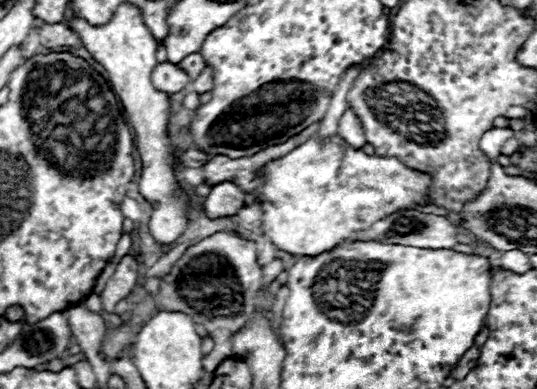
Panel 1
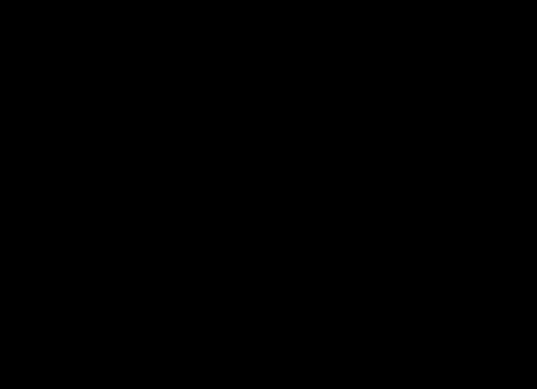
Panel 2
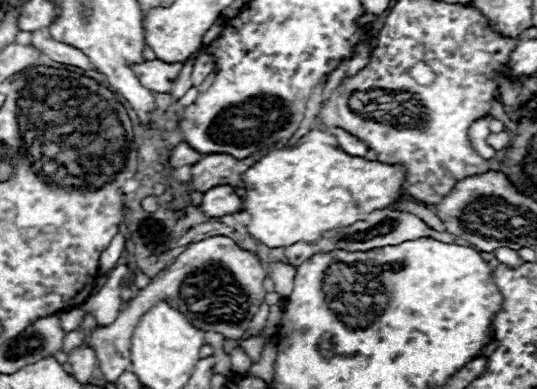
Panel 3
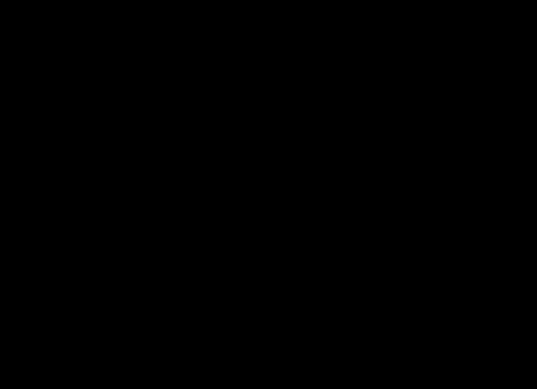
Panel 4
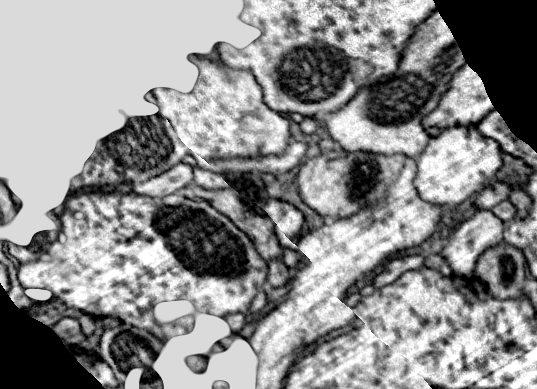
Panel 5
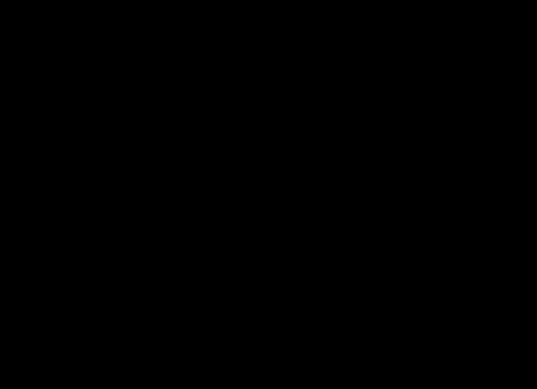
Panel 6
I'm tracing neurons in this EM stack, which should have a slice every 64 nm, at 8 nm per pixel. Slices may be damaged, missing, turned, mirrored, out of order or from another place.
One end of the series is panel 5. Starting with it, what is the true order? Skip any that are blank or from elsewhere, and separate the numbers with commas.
5, 1, 3

